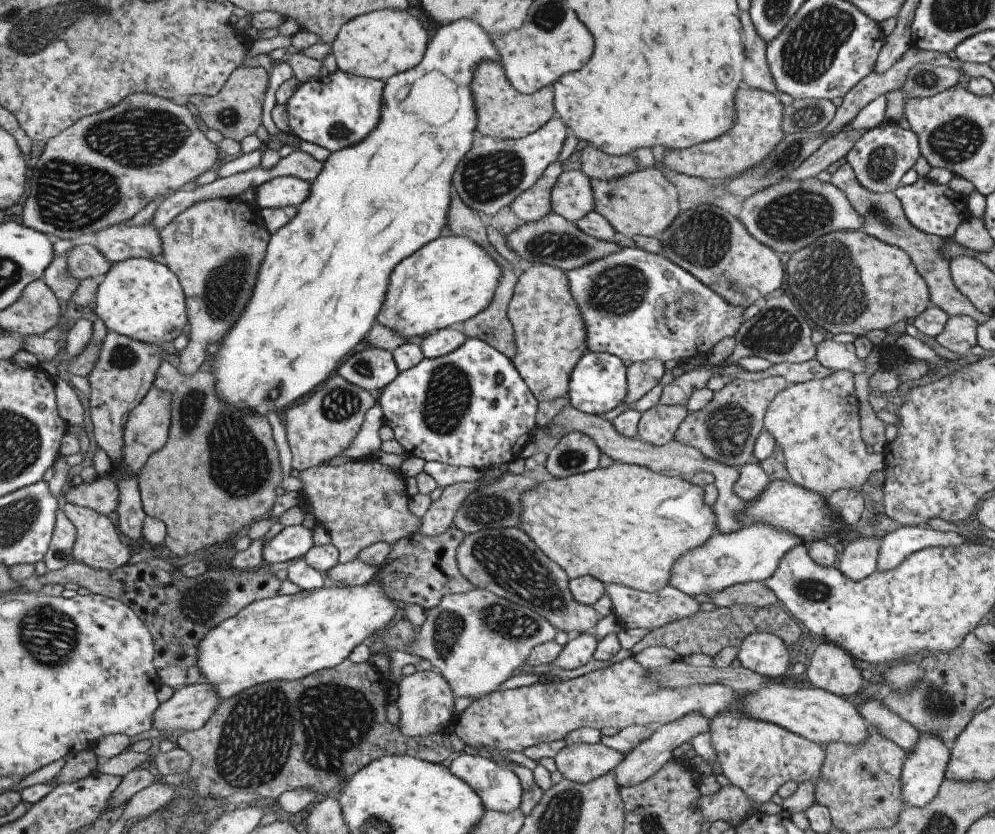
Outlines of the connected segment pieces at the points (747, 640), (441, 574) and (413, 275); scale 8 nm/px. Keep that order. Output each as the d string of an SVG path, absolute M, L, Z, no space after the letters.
M751 632L741 640L736 658L742 668L776 679L785 674L790 664L788 649L773 634Z
M451 527L437 536L419 536L411 534L393 544L377 571L377 580L383 586L383 592L403 604L416 604L429 610L439 604L447 594L464 593L473 590L473 584L463 578L457 569L456 549L464 534Z
M439 236L433 242L421 246L415 254L411 254L403 262L399 262L395 270L391 270L385 300L375 316L375 321L397 332L399 336L414 341L446 327L458 327L489 305L499 276L501 268L497 266L497 262L493 262L493 258L475 242L471 242L465 236Z

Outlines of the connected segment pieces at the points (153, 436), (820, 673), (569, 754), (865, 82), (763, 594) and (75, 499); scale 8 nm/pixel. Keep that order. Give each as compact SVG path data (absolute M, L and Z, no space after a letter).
M152 385L151 390L143 396L139 405L129 412L127 422L123 426L123 450L121 450L121 470L119 470L121 476L139 474L139 470L145 464L145 460L149 458L149 454L157 452L165 444L169 427L169 402L171 402L171 394L161 392Z
M821 642L807 660L803 679L814 688L836 696L849 696L865 686L861 672L839 646Z
M565 744L553 757L563 779L586 784L615 769L624 756L603 744Z
M914 46L907 48L899 60L897 60L891 68L887 71L875 72L872 71L868 76L865 76L862 80L859 80L855 86L851 86L850 90L847 90L847 94L843 96L843 102L835 110L835 115L831 118L831 121L822 130L822 133L829 133L835 135L835 132L839 133L841 128L845 127L851 119L864 107L873 101L880 95L888 93L895 89L900 89L901 84L905 82L905 74L908 73L909 68L915 64L929 64L935 67L948 66L950 63L950 57L948 54L936 51L925 51L916 49Z
M763 581L733 584L721 592L705 594L700 599L711 602L717 607L731 606L731 604L749 604L749 606L757 606L757 608L767 608L767 606L778 604L775 594L767 586L763 586Z
M105 474L95 477L89 484L72 486L65 492L67 503L95 510L97 514L107 516L117 506L117 474Z

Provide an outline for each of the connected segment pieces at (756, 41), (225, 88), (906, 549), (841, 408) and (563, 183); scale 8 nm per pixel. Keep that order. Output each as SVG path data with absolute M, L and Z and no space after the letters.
M747 11L739 12L739 20L743 26L743 34L745 34L743 66L741 68L744 86L777 96L779 90L771 78L771 72L769 72L766 62L765 42L757 36Z
M236 67L217 94L208 98L189 98L195 106L203 127L219 132L222 137L240 142L245 136L253 135L261 123L262 104L268 86L269 72L261 67Z
M902 526L887 532L879 543L879 554L874 572L887 572L899 566L907 556L921 548L937 548L937 546L961 546L961 544L979 544L977 540L969 540L957 532L939 532L930 527Z
M849 370L834 371L833 374L829 374L829 376L821 380L813 380L799 384L788 384L787 388L782 392L779 392L779 394L773 398L771 404L767 406L763 420L763 429L765 432L767 432L767 434L771 434L776 446L781 448L785 470L791 479L792 484L795 484L795 486L801 486L803 490L815 492L815 494L819 494L819 496L823 496L823 498L828 498L831 496L831 494L833 494L833 492L836 492L837 490L855 490L855 492L860 491L864 489L863 486L869 474L873 474L873 471L881 471L883 469L883 454L867 454L867 448L865 448L866 446L861 440L859 429L859 406L855 395L853 380L851 378L853 375L854 374L851 374Z
M580 170L561 172L551 188L550 202L554 214L574 224L595 208L591 180Z

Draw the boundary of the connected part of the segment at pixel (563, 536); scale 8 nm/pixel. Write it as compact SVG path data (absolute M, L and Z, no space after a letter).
M613 461L607 468L538 482L519 496L519 526L537 549L557 564L568 579L591 576L604 586L617 584L641 592L655 592L669 585L671 564L689 550L701 546L716 532L718 523L711 507L703 502L703 487L665 476L643 466Z

